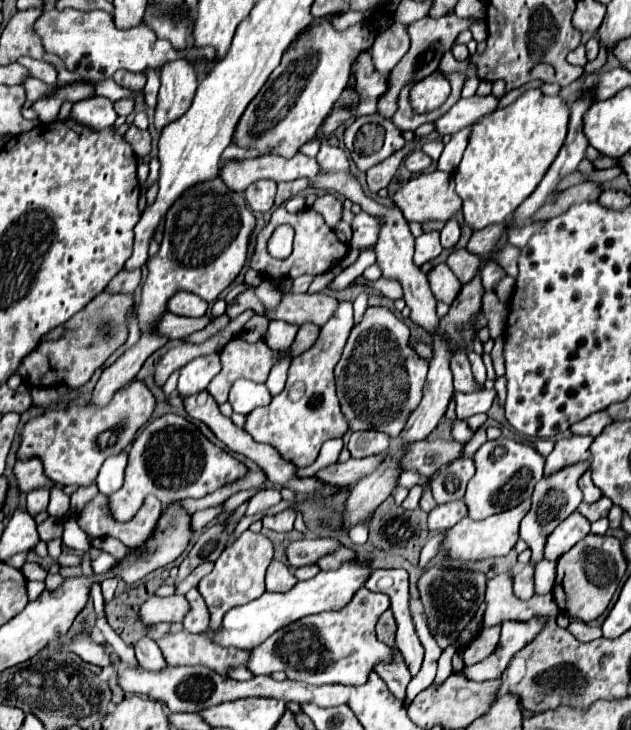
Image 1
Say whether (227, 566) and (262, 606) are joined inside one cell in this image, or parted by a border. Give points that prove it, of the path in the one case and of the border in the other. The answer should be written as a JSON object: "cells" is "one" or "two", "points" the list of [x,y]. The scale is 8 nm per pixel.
{"cells":"two","points":[[210,626],[214,630],[219,629],[222,618],[229,609],[257,599],[266,590]]}

